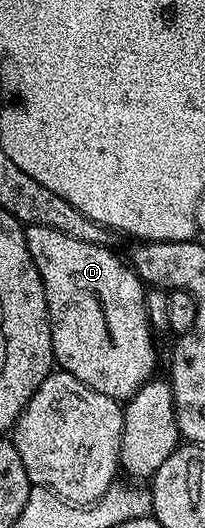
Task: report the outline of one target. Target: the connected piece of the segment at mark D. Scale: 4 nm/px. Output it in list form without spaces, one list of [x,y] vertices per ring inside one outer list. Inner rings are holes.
[[[29,225],[25,234],[28,254],[32,254],[32,262],[36,262],[44,286],[57,367],[80,378],[80,382],[108,398],[119,402],[129,400],[155,375],[156,333],[150,327],[150,315],[146,309],[147,289],[141,278],[123,257],[122,261],[116,253],[109,252],[109,247],[80,242],[80,238],[68,238],[68,234],[48,230],[48,226]]]

